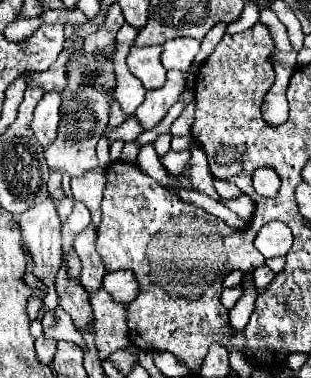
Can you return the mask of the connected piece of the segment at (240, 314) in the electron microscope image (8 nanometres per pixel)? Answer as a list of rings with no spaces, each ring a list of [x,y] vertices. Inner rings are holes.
[[[252,273],[244,275],[242,285],[244,285],[244,295],[234,305],[234,309],[229,311],[230,325],[236,330],[242,330],[246,327],[246,323],[250,319],[250,313],[255,308],[255,300],[258,295],[257,291],[254,291],[254,285],[252,285]]]

